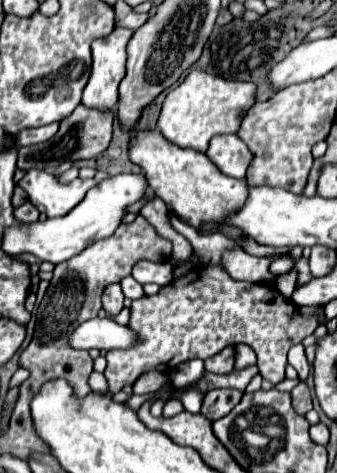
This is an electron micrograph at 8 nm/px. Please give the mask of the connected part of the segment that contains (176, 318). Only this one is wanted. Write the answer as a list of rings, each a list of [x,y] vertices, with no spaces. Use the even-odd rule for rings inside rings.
[[[196,266],[184,278],[166,284],[156,296],[142,296],[132,302],[130,328],[134,328],[144,342],[130,350],[110,350],[106,354],[108,366],[104,376],[108,380],[108,392],[116,394],[124,386],[132,386],[138,376],[150,370],[174,370],[186,360],[206,360],[226,346],[240,342],[254,348],[260,376],[278,384],[286,378],[284,368],[290,346],[302,342],[316,326],[316,320],[302,316],[298,306],[276,288],[236,282],[218,266]]]

